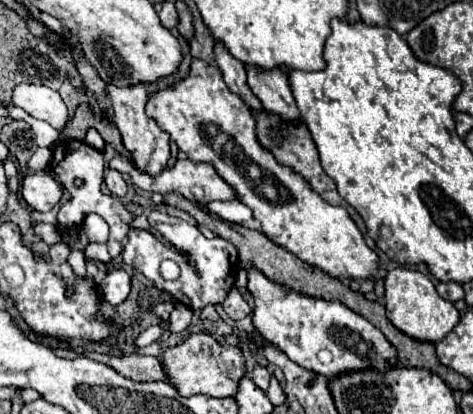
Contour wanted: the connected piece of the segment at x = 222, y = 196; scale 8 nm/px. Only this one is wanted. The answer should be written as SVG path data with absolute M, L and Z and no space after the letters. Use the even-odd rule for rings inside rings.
M116 156L109 163L111 169L116 169L121 173L127 173L132 177L133 183L140 186L146 192L160 192L160 194L168 194L168 192L178 192L188 200L194 202L202 202L208 204L212 200L234 200L234 190L216 174L216 170L210 164L196 164L192 160L176 160L176 164L172 168L166 168L162 174L158 176L150 176L145 172L138 170L130 162L126 161L122 156Z

